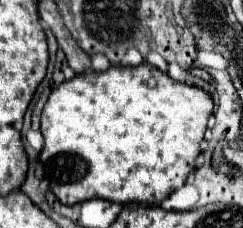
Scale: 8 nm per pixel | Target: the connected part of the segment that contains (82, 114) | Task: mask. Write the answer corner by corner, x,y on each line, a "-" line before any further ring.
143,62
141,66
135,66
135,68
133,66
111,66
105,72
77,74
75,78
59,84
51,92
51,96
49,96
49,100
47,100
45,108
43,108
43,114
41,114
41,134
45,138
45,144
43,144
43,150
39,154
39,162
43,164
43,170
45,170
43,178
49,182
51,192
65,206
73,206
73,204
79,204
79,202
85,202
85,200
91,200
91,198
103,198
103,200
109,200
109,202
115,202
115,204
143,202
143,204
157,206
173,190
181,188
185,184
189,172
195,168
195,158
201,152
201,140
203,140
203,134
207,130
207,120
209,120
211,112
213,112
213,100
211,100
211,96
207,92
203,92
197,86
173,82
167,74
159,72
155,66
151,66
147,62

